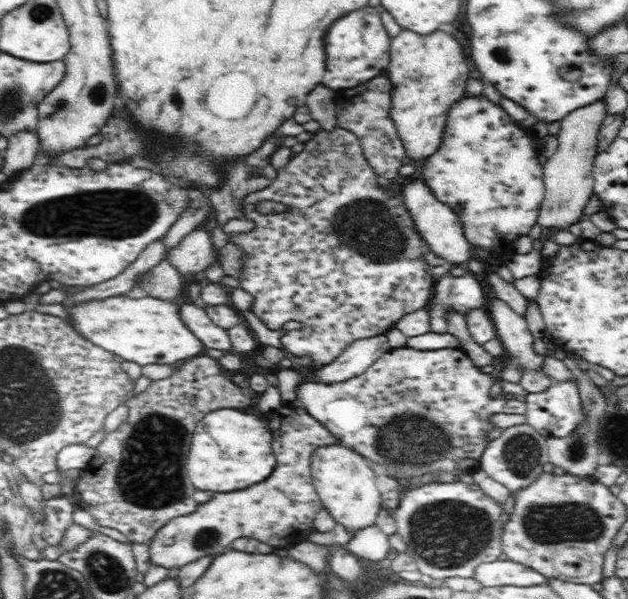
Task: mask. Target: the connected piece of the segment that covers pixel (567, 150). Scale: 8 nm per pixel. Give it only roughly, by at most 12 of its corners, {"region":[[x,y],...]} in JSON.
{"region":[[607,105],[562,119],[543,159],[542,230],[580,222]]}

